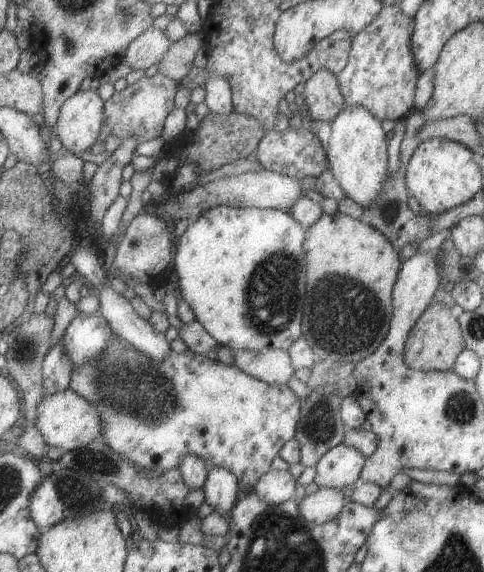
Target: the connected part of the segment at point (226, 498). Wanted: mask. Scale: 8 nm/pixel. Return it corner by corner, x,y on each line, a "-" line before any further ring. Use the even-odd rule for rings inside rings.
211,468
207,471
205,484
203,484
203,500
213,508
216,514
227,518
229,511
236,503
238,489
237,480
231,476
229,470

